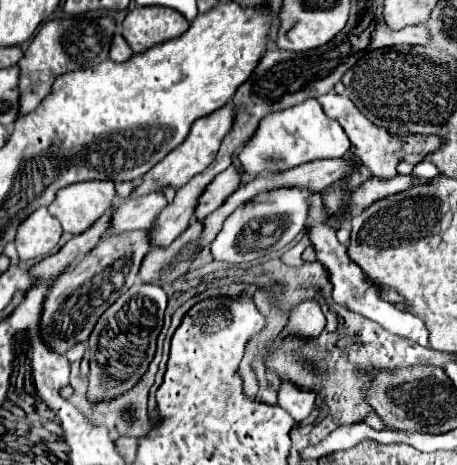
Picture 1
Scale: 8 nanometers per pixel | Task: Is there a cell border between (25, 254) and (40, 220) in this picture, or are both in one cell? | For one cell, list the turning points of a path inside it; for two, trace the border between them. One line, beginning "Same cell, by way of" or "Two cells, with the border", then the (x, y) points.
Same cell, by way of (29, 248)

